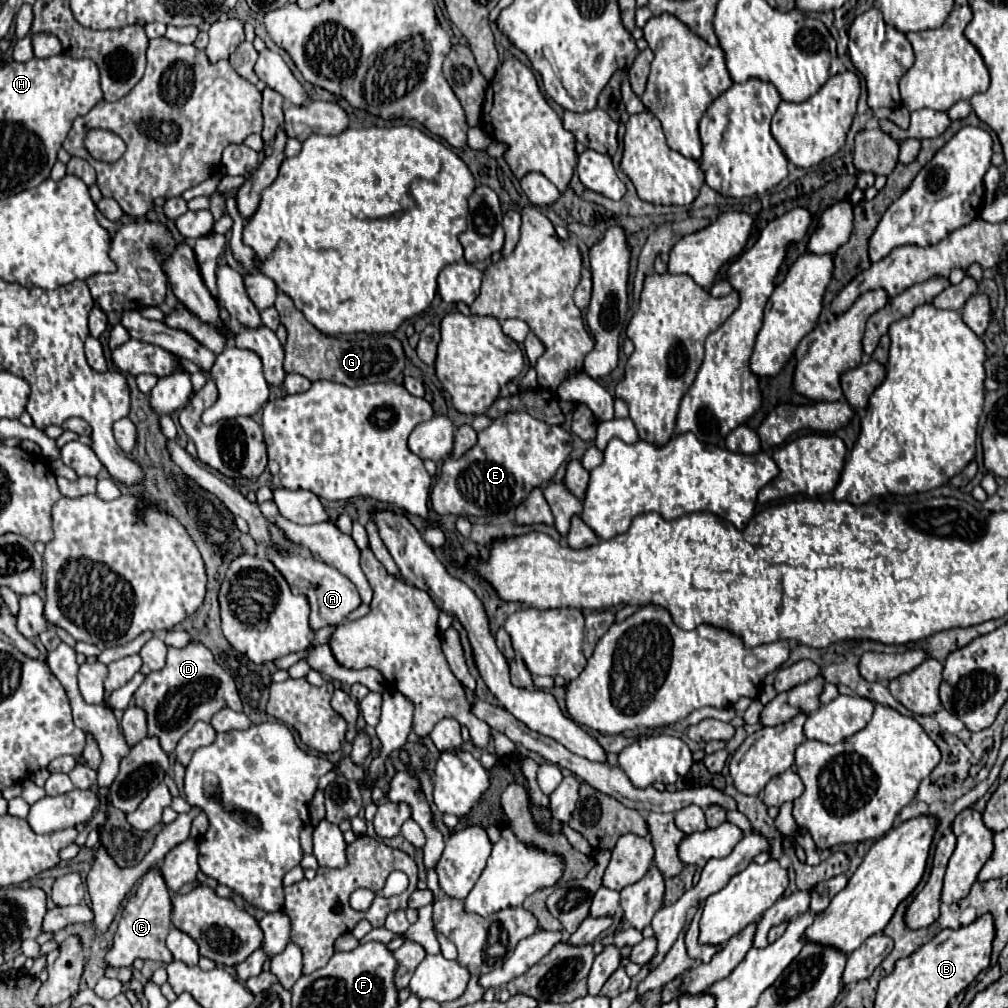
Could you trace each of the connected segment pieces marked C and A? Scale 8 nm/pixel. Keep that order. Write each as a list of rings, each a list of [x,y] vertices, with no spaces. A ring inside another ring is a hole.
[[[151,868],[147,874],[143,874],[135,894],[127,900],[127,904],[123,908],[123,916],[119,920],[113,946],[109,948],[109,952],[105,956],[107,966],[113,966],[113,968],[131,966],[135,958],[171,962],[173,956],[165,946],[165,936],[169,932],[169,926],[171,926],[171,894],[163,880],[161,870]]]
[[[269,552],[267,558],[277,566],[277,570],[285,576],[285,580],[291,586],[293,594],[303,594],[309,600],[311,606],[311,630],[319,630],[321,626],[341,626],[347,616],[357,610],[361,606],[361,598],[355,590],[355,586],[351,584],[351,580],[347,576],[343,576],[339,570],[335,570],[333,566],[315,560],[311,554],[299,552],[299,554],[291,554],[291,556],[281,556],[277,552]]]

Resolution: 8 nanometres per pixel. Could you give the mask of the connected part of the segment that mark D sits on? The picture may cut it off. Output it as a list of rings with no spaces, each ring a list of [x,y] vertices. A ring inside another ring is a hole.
[[[197,642],[185,648],[169,648],[163,670],[149,674],[135,692],[135,704],[147,712],[149,736],[157,736],[167,754],[171,754],[181,736],[191,730],[197,720],[209,722],[215,712],[229,706],[235,712],[243,710],[233,678],[213,660],[213,654]]]

